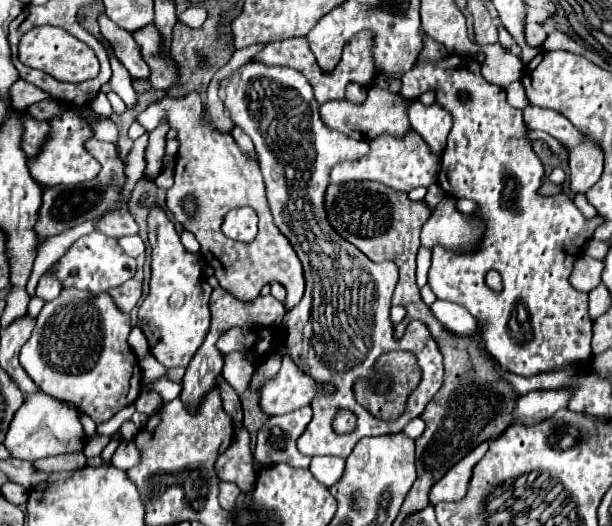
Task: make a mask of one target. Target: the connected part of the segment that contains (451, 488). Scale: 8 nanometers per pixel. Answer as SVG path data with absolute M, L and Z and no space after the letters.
M491 440L489 442L485 442L485 444L479 444L469 456L465 456L461 462L457 462L441 480L437 480L435 484L433 484L433 488L431 488L431 492L429 492L429 504L437 504L437 502L457 502L457 500L461 500L465 494L467 494L467 486L469 486L469 480L471 480L471 474L473 474L473 468L475 468L475 464L483 458L483 454L487 452L487 444L491 444Z

